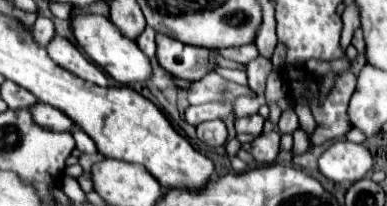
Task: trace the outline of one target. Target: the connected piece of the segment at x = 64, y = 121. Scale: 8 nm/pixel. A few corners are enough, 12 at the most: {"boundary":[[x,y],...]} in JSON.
{"boundary":[[43,102],[29,106],[35,124],[71,130],[69,116]]}

